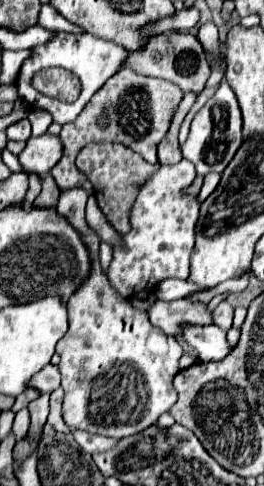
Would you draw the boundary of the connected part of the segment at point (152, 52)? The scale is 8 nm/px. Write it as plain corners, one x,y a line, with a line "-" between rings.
168,30
164,34
156,34
154,38
148,38
140,46
140,50
128,50
124,66
130,66
138,74
164,78
176,86
180,86
182,92
202,92
208,76
210,76
210,64
206,60
206,52
196,36
182,34
176,30

